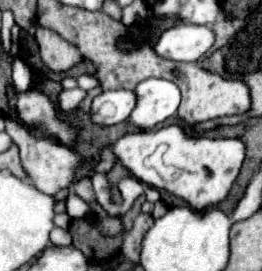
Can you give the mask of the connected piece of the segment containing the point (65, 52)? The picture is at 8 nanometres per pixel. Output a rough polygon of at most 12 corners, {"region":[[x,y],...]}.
{"region":[[38,26],[36,42],[44,64],[54,72],[82,60],[74,44]]}

